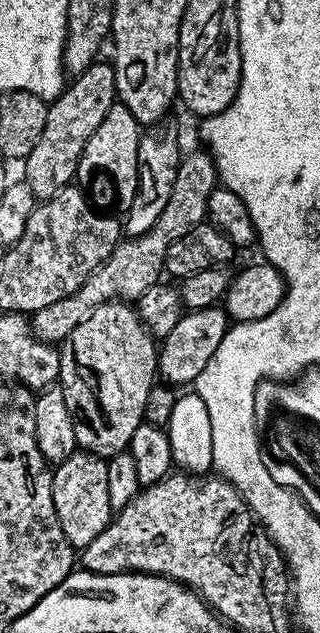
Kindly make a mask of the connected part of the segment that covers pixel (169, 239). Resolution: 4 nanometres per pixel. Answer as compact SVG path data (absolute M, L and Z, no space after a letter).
M203 148L200 149L194 150L193 153L185 152L181 156L180 166L174 175L174 188L170 190L170 199L166 208L162 210L162 215L158 215L154 227L137 237L125 236L119 240L113 253L76 293L31 314L33 335L49 343L63 342L64 338L70 335L70 331L74 331L74 327L78 327L78 323L82 323L82 319L88 317L94 307L117 299L135 302L136 298L142 295L142 291L161 280L166 251L170 251L170 246L177 239L182 239L182 235L194 231L194 227L205 224L208 200L218 188L212 154Z

